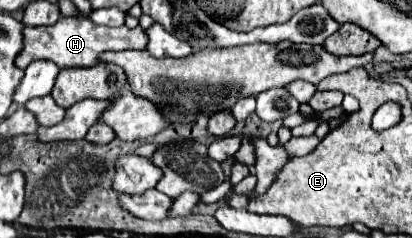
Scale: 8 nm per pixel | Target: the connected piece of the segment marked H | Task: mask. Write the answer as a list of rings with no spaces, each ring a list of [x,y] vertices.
[[[60,17],[54,25],[48,27],[24,27],[22,31],[22,51],[16,55],[16,67],[26,69],[30,61],[46,59],[56,63],[60,69],[68,67],[92,67],[98,63],[98,55],[104,51],[124,51],[124,49],[144,49],[146,33],[142,27],[128,29],[122,27],[102,27],[92,23],[86,17]]]

